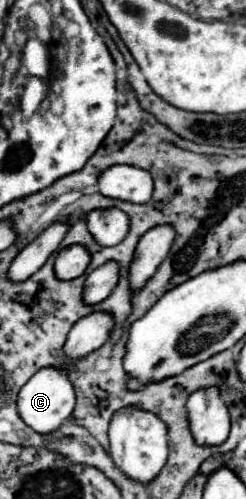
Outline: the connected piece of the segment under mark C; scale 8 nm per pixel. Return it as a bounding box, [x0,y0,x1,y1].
[17,367,75,435]

